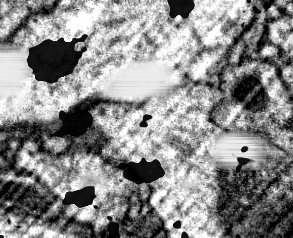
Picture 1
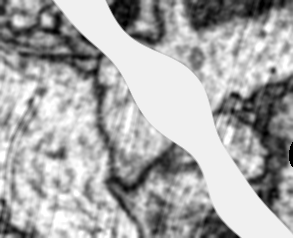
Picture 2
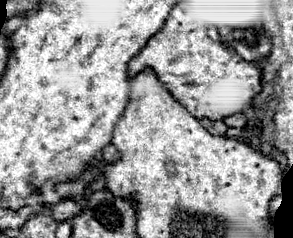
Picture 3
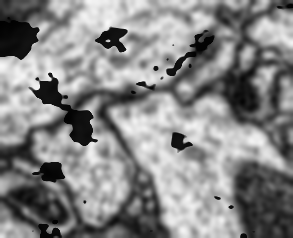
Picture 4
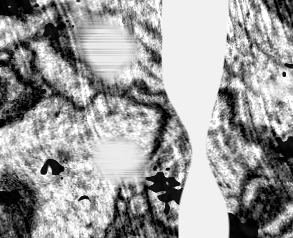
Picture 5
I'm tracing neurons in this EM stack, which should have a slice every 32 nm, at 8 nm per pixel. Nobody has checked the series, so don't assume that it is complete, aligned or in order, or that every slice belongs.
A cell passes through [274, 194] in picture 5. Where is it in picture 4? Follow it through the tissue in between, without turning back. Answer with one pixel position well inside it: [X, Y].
[45, 202]

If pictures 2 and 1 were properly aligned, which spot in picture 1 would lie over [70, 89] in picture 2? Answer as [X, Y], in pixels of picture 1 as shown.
[191, 58]

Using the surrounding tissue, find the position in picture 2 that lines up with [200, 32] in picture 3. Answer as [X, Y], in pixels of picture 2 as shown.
[173, 226]

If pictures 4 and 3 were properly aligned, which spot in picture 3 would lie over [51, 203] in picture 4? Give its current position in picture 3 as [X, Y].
[242, 36]

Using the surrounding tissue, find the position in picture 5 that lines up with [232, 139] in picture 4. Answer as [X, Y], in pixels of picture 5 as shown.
[25, 140]

